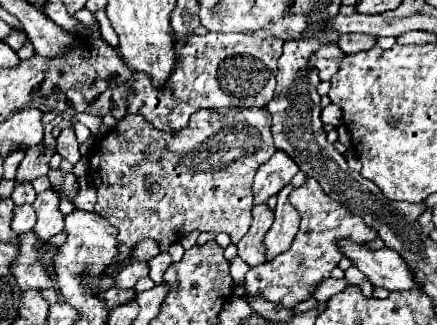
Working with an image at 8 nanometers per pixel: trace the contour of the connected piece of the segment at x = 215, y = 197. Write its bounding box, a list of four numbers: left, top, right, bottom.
[90,108,276,266]

